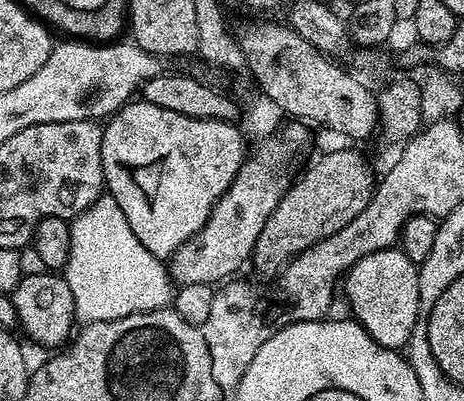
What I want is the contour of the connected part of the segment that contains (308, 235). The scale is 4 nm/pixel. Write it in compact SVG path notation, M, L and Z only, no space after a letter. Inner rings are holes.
M331 150L323 154L303 175L287 187L285 196L273 208L273 216L265 220L261 236L249 262L263 278L278 279L282 269L301 252L345 228L353 216L365 212L373 193L373 178L367 162L355 150Z

